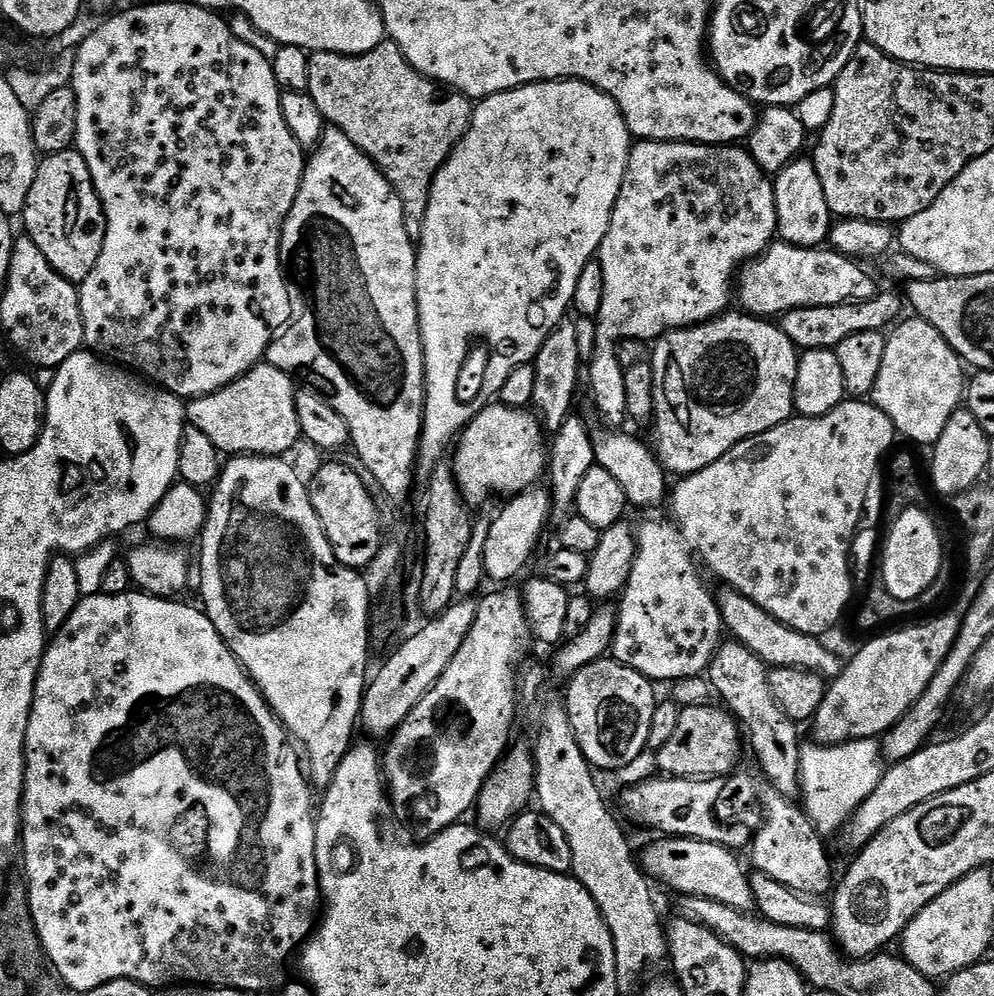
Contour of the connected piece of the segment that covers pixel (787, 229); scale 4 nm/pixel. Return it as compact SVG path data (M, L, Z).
M801 158L790 162L772 180L774 202L776 203L776 227L781 241L800 248L817 248L827 245L834 227L830 206L826 206L826 194L818 178L816 161Z

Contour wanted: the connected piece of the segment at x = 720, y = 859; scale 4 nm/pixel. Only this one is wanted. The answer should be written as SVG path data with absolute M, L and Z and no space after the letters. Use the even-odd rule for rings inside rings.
M685 836L656 838L644 852L642 869L646 877L657 884L680 892L681 897L701 896L719 904L730 906L739 912L751 913L756 908L749 873L744 873L740 860L731 848L724 848L714 842L691 840ZM656 880L657 882L656 882Z

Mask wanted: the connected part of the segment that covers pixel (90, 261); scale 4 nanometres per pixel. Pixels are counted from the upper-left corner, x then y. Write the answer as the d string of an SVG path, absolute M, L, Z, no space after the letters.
M54 152L45 155L37 163L34 186L30 186L30 194L22 213L23 220L23 231L32 239L34 246L38 246L42 254L46 254L46 262L50 262L50 266L54 266L54 270L58 270L62 278L78 286L90 274L90 270L94 270L94 262L98 262L98 254L102 254L108 223L104 217L104 206L90 178L90 166L86 166L86 158L82 158L80 152Z

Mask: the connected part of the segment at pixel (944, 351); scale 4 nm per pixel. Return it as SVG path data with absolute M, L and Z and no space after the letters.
M919 318L911 319L901 319L898 326L887 333L886 354L882 354L882 366L878 370L878 378L872 387L870 400L884 411L886 418L890 418L901 437L905 436L916 444L934 446L938 438L942 438L946 422L950 422L950 418L965 399L966 368L958 353L948 345L946 338L942 338L942 334L938 334L938 330L934 330L934 326L930 326L930 322Z

